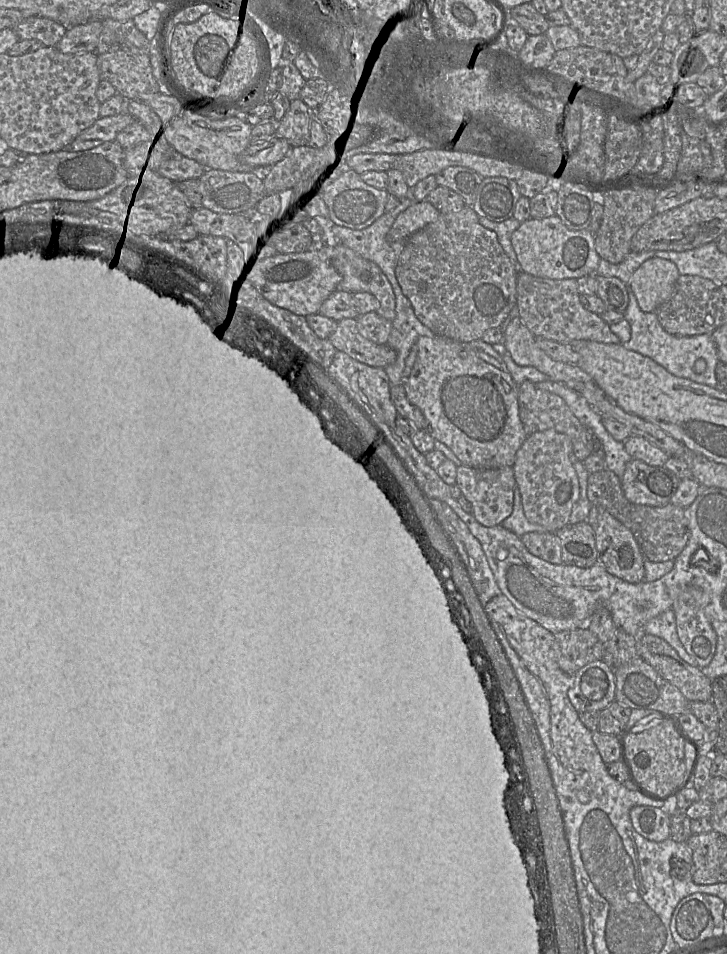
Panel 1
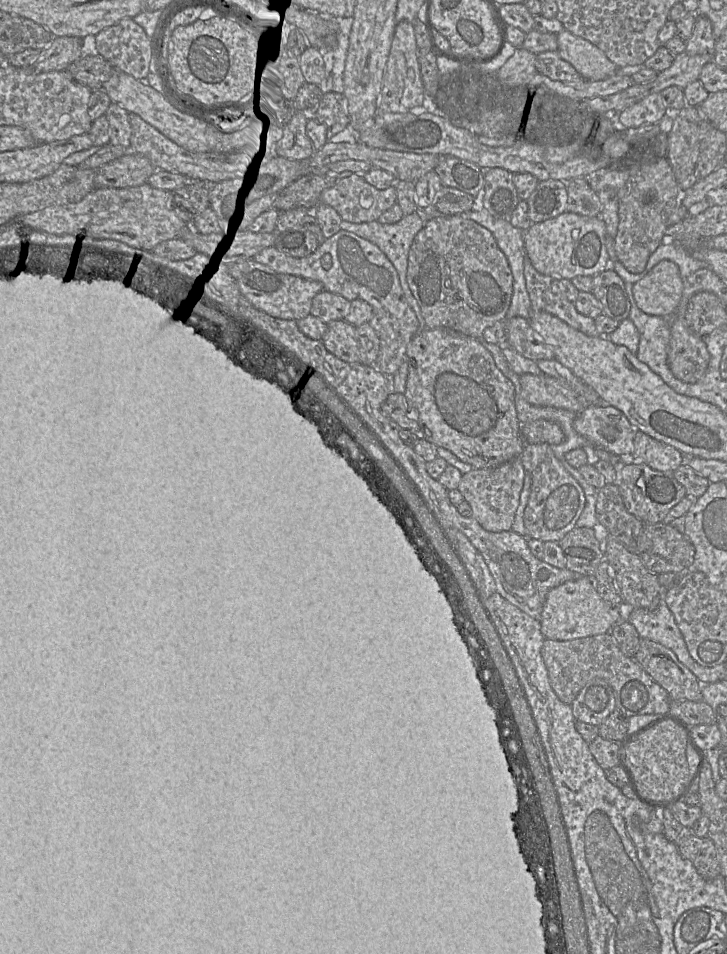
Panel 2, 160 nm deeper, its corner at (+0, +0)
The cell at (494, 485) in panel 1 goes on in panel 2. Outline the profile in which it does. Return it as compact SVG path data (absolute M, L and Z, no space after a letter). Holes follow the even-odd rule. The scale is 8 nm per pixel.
M519 457L494 468L473 469L462 475L458 490L472 509L472 516L489 532L509 531L514 523L525 470Z

